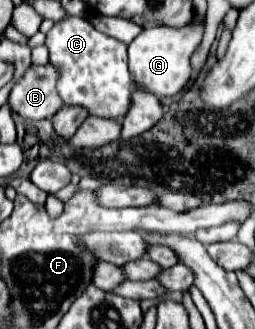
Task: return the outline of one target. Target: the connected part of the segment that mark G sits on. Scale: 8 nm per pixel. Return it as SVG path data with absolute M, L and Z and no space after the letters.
M154 27L154 29L144 29L128 45L130 73L132 73L134 83L138 87L142 87L146 93L156 95L158 99L176 95L188 83L188 79L192 75L190 57L196 51L196 47L200 45L202 33L204 33L202 27L182 27L182 29Z

